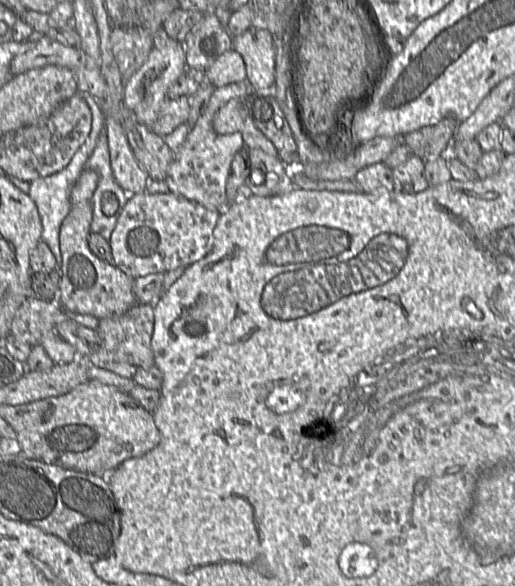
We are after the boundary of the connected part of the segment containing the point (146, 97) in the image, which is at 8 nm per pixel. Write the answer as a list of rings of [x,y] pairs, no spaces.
[[[163,29],[153,34],[153,48],[144,64],[124,83],[123,104],[136,115],[137,120],[151,128],[162,104],[168,99],[168,89],[185,71],[184,43],[170,38]]]

